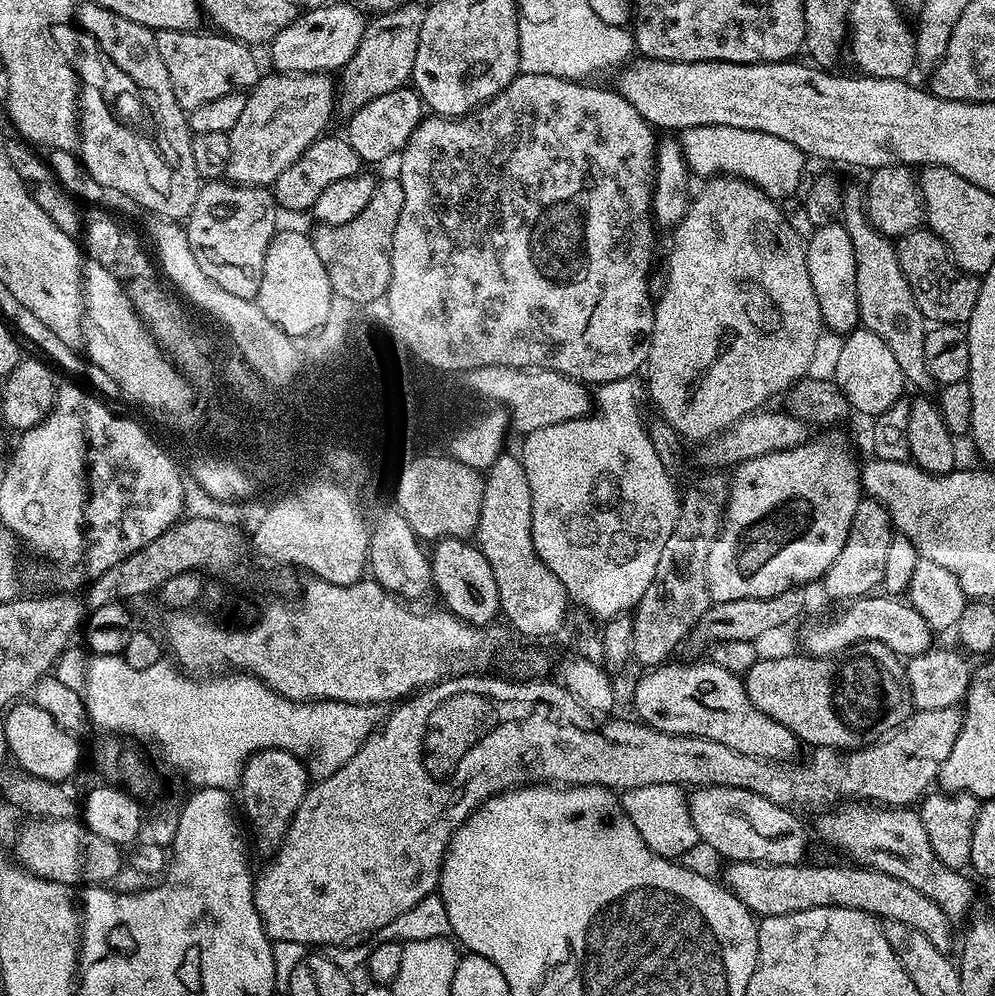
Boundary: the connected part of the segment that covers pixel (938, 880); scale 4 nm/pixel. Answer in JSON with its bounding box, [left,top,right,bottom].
[816,802,976,922]

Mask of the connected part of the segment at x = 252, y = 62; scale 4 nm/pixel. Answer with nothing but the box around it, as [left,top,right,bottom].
[156,30,262,113]

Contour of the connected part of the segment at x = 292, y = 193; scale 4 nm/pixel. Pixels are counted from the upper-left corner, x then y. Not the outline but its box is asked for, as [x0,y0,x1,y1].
[270,135,362,213]

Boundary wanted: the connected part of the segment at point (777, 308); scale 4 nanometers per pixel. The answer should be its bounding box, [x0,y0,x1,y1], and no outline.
[646,175,822,442]

